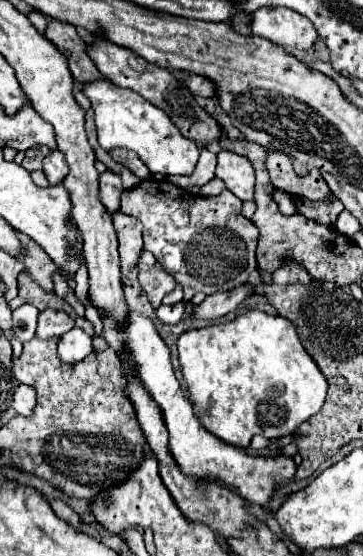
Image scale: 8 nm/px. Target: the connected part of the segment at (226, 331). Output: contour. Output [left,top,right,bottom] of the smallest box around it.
[177,311,325,449]

